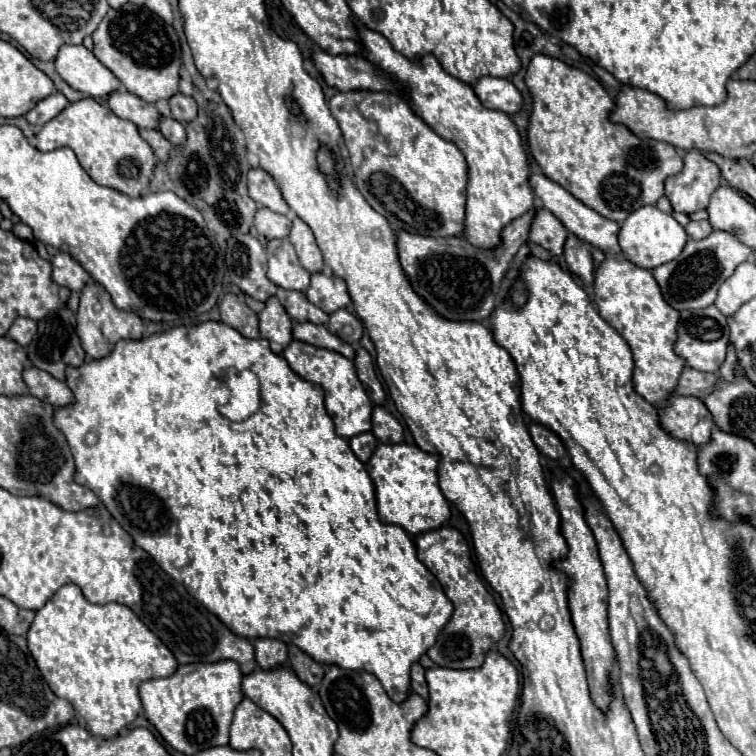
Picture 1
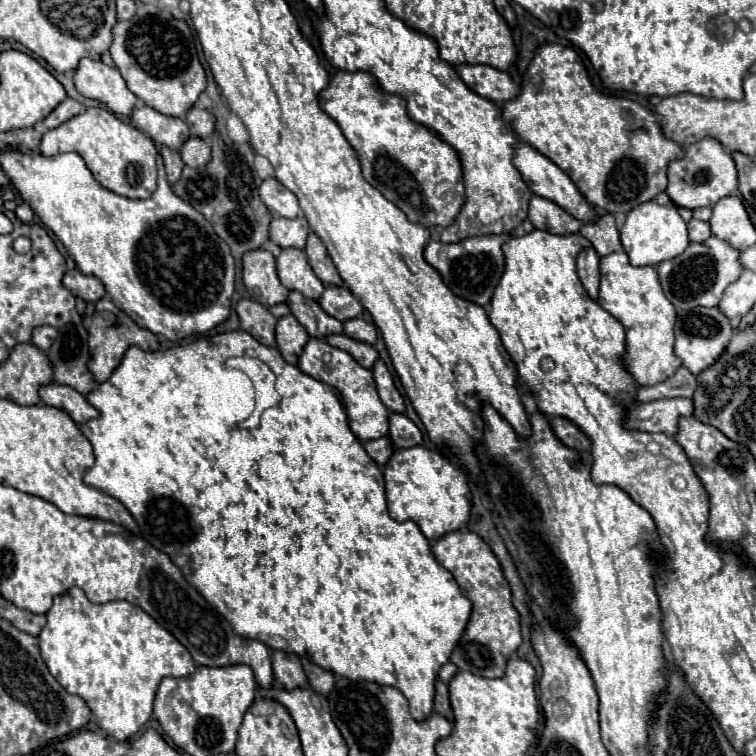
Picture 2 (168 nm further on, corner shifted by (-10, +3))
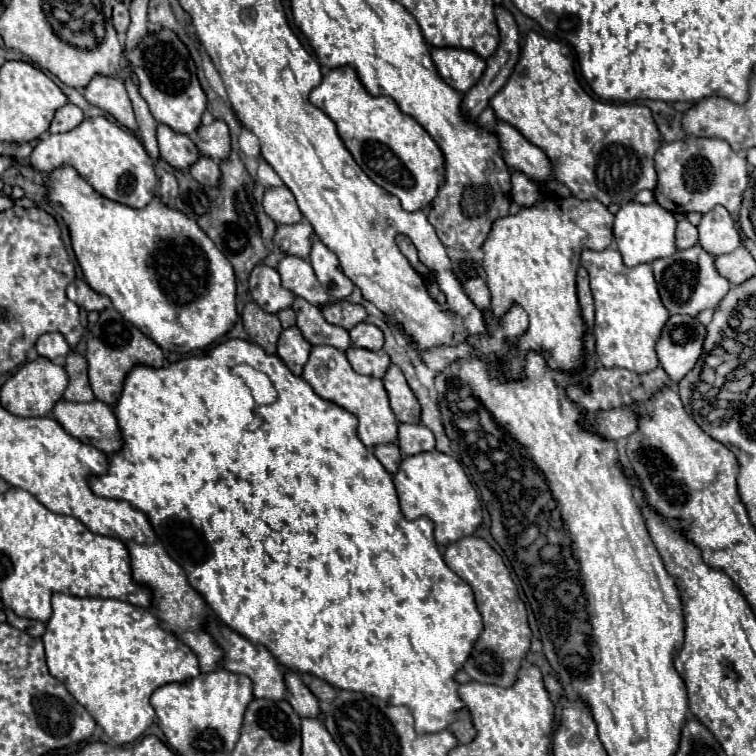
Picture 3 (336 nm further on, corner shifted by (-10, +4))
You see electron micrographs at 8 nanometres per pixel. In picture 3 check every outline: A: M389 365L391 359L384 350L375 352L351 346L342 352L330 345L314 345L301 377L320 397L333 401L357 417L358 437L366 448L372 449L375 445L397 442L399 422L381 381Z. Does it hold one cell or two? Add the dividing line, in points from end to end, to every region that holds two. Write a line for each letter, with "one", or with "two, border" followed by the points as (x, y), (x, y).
A: two, border (344, 352), (349, 364), (357, 372), (380, 378)

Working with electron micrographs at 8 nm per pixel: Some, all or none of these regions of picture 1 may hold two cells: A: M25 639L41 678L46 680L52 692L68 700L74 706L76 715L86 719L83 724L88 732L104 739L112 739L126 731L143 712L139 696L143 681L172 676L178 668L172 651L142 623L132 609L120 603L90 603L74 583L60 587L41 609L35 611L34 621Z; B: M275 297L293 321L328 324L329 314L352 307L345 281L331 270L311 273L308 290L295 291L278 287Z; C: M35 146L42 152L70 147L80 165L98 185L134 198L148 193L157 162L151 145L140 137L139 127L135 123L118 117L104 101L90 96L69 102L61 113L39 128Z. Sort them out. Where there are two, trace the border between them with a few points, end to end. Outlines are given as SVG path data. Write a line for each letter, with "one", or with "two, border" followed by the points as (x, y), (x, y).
A: one
B: two, border (305, 292), (305, 296), (308, 299), (328, 314)
C: one

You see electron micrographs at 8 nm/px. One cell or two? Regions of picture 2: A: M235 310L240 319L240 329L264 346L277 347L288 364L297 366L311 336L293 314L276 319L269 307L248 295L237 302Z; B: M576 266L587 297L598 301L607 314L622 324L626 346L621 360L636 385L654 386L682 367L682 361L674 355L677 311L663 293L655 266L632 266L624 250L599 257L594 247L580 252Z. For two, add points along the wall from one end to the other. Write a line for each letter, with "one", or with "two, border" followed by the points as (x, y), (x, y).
A: two, border (278, 319), (274, 329), (274, 338), (277, 346)
B: two, border (600, 257), (598, 261), (599, 281), (597, 300)

